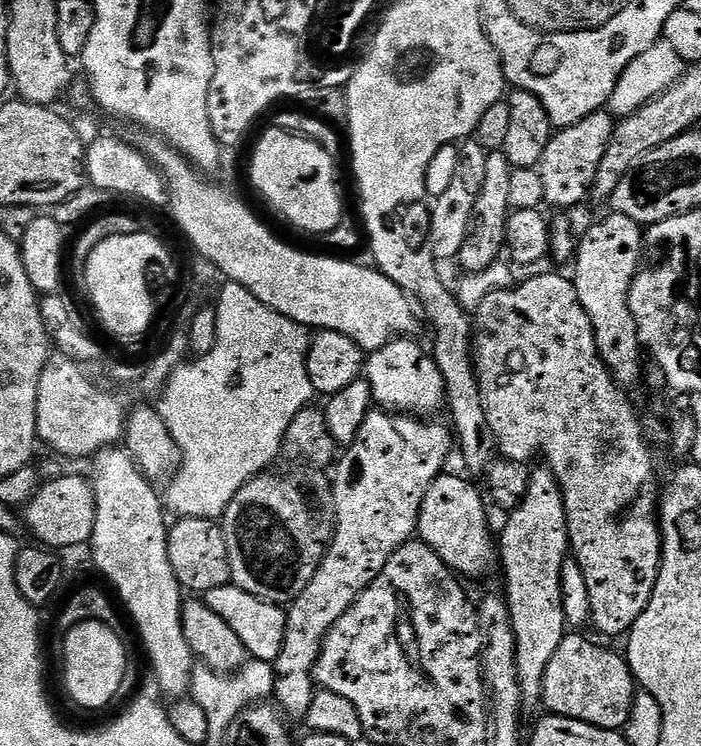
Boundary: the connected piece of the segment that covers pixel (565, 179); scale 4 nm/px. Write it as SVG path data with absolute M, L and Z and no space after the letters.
M601 110L582 118L569 128L561 128L553 135L539 162L542 174L544 204L567 210L589 199L592 182L598 174L598 162L606 154L606 146L612 137L614 120L607 111Z

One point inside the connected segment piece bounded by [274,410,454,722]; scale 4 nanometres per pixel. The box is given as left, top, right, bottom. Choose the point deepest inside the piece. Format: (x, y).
(381, 482)

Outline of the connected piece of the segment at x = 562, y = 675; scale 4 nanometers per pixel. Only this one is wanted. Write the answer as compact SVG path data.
M565 634L562 646L550 658L546 678L542 678L543 707L553 716L574 718L599 728L623 729L638 691L627 659L580 635L584 634Z

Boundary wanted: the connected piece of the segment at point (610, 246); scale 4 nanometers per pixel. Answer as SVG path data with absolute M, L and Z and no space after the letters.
M613 211L611 215L604 216L601 220L599 217L592 223L590 230L586 230L586 234L579 237L574 257L574 265L576 264L574 283L578 298L592 323L598 354L602 358L602 362L608 367L608 371L616 379L617 384L629 386L628 384L636 384L639 380L641 383L642 380L642 368L640 372L642 345L639 340L638 326L635 325L634 315L630 312L628 295L630 294L632 280L635 279L642 268L640 251L644 252L646 248L645 233L642 231L642 225L634 222L634 218L626 218L618 211Z

